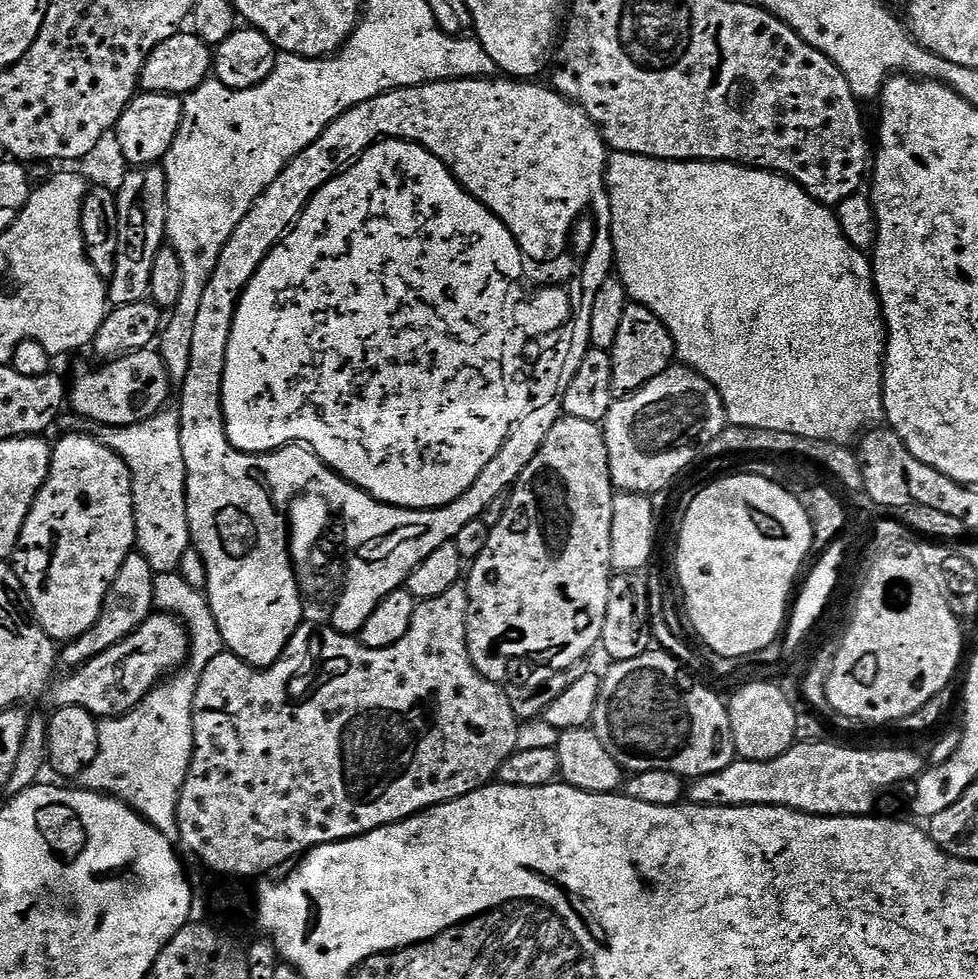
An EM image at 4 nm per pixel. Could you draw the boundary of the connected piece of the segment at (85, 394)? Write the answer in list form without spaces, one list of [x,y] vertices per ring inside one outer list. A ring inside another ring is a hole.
[[[155,347],[119,356],[99,366],[101,368],[78,373],[76,381],[70,384],[70,408],[78,415],[99,426],[125,428],[158,414],[167,405],[164,403],[168,400],[168,391],[171,388],[173,391],[174,380]]]

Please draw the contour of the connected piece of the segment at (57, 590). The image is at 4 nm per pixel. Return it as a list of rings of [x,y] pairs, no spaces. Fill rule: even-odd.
[[[72,432],[64,436],[60,441],[52,444],[52,465],[48,471],[46,482],[42,490],[38,490],[38,498],[34,498],[34,506],[30,506],[30,514],[22,526],[22,534],[16,543],[16,551],[10,557],[10,563],[16,572],[16,577],[22,582],[22,586],[28,595],[28,602],[32,605],[32,613],[40,628],[51,640],[57,642],[71,642],[79,636],[84,636],[86,630],[90,630],[98,622],[100,611],[103,610],[110,593],[113,591],[118,570],[122,570],[122,562],[136,547],[136,519],[134,518],[134,498],[132,497],[132,475],[123,458],[113,448],[108,447],[103,439],[92,436],[83,436],[80,432]]]

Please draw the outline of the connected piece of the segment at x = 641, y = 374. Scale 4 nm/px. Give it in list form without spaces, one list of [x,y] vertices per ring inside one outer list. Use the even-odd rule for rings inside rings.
[[[629,303],[626,314],[622,314],[622,323],[618,338],[614,338],[612,347],[612,391],[616,394],[637,392],[650,378],[658,378],[667,368],[673,367],[676,343],[666,330],[666,326],[646,306]]]

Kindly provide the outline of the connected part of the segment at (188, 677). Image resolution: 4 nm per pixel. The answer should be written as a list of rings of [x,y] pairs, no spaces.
[[[179,571],[157,572],[154,578],[154,605],[159,611],[169,613],[182,621],[188,630],[188,662],[179,674],[165,679],[157,684],[156,689],[140,703],[132,712],[124,716],[113,716],[99,721],[98,754],[86,770],[78,778],[81,788],[89,792],[103,792],[115,796],[123,804],[129,804],[135,812],[145,816],[163,836],[179,837],[178,830],[178,802],[180,791],[188,777],[188,768],[192,765],[192,703],[198,690],[198,682],[220,652],[225,651],[222,634],[218,630],[218,622],[214,622],[214,610],[210,610],[210,602],[204,592],[194,590],[189,586],[186,578],[182,578]]]

